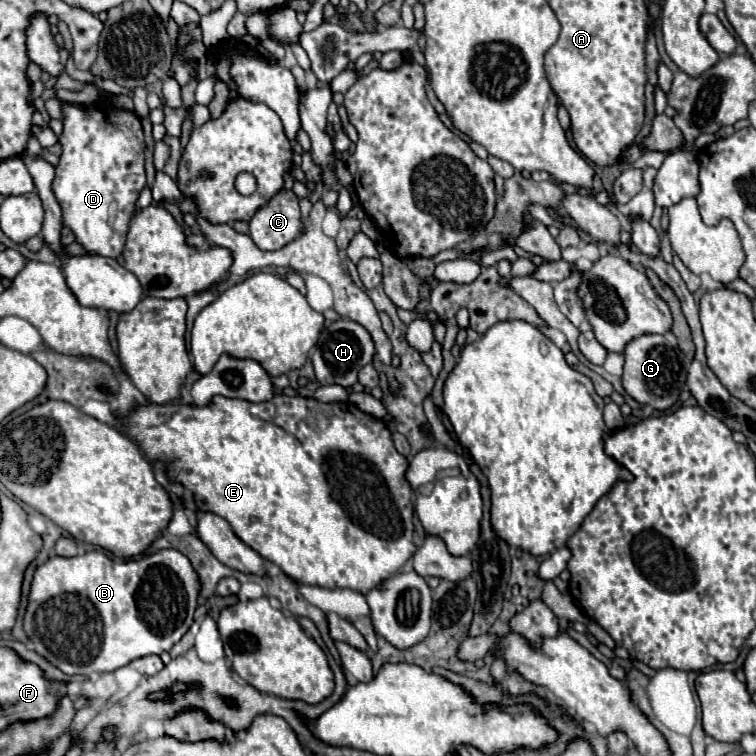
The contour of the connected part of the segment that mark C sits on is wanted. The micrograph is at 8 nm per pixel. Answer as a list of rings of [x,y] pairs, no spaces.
[[[294,191],[276,193],[250,221],[250,237],[264,251],[276,251],[302,231],[298,197]]]

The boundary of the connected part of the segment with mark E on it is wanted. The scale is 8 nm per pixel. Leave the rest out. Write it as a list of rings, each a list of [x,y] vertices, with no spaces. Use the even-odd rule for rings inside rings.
[[[284,393],[274,395],[270,401],[264,403],[250,403],[242,399],[226,399],[226,397],[214,397],[214,401],[208,407],[188,407],[182,403],[166,403],[166,405],[146,405],[138,407],[126,425],[128,435],[132,435],[138,445],[144,449],[144,453],[154,461],[160,459],[166,463],[166,473],[170,481],[182,483],[208,511],[228,519],[236,535],[248,543],[256,553],[260,553],[264,559],[276,563],[290,579],[306,585],[318,585],[324,589],[352,589],[362,595],[384,583],[388,577],[392,577],[396,571],[404,567],[404,563],[414,555],[414,505],[412,505],[412,487],[404,479],[404,471],[408,469],[408,459],[402,457],[396,447],[392,451],[392,437],[382,419],[376,419],[364,411],[360,411],[356,405],[350,403],[322,403],[316,399],[304,399],[304,397],[288,397]]]

